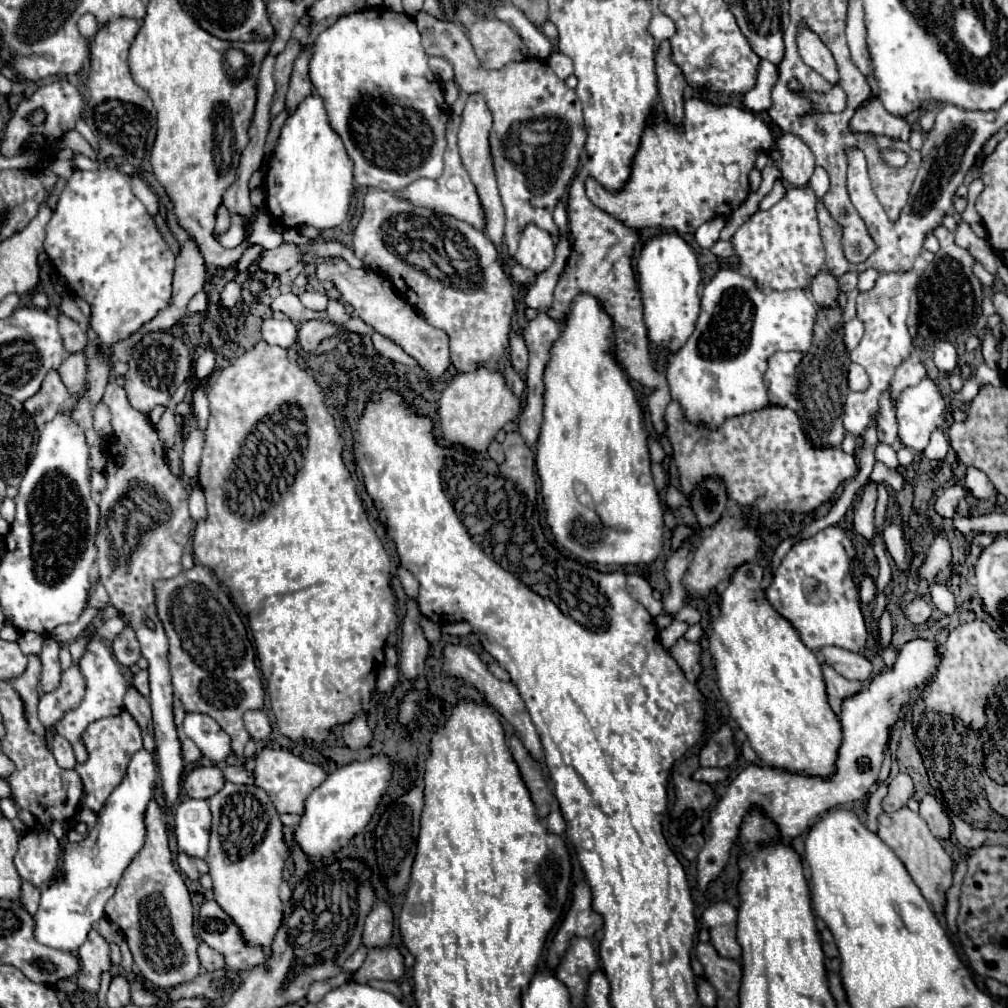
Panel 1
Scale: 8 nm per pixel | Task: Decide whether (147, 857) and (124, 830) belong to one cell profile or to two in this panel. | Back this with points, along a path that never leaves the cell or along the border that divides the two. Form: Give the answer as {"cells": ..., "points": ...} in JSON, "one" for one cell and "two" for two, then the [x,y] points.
{"cells":"two","points":[[105,916],[104,908],[107,901],[115,894],[125,869],[144,845],[146,835],[144,824],[145,811],[148,808],[149,801],[154,800]]}

